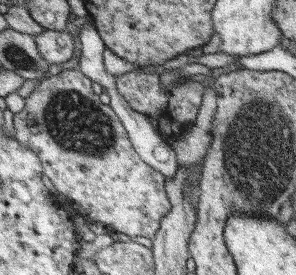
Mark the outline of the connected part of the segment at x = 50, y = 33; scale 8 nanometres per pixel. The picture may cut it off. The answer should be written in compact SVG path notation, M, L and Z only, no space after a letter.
M47 30L35 36L39 52L50 64L60 64L73 59L73 35L67 30Z

